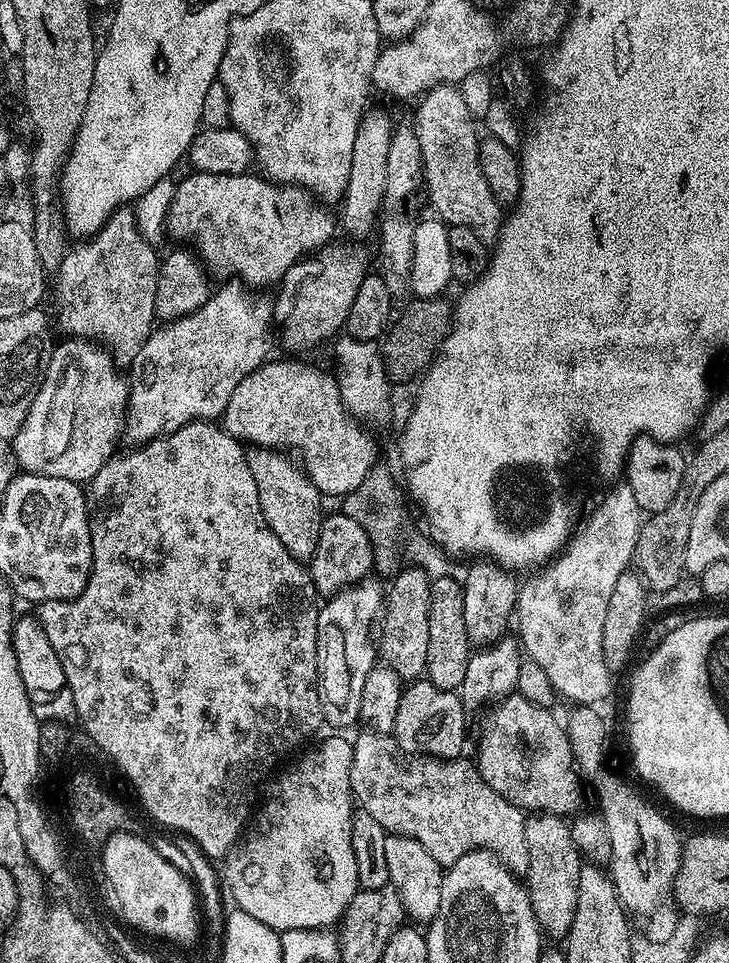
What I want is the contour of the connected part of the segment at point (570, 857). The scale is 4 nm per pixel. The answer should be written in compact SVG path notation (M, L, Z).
M537 812L529 815L524 825L530 854L526 887L534 906L536 921L547 935L549 932L552 936L567 937L574 922L574 910L578 906L578 874L582 863L580 847L576 845L571 823L553 812Z

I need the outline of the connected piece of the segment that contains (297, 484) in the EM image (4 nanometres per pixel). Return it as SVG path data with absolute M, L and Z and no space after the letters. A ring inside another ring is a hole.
M252 446L247 449L247 454L250 474L254 474L254 482L258 486L258 506L262 506L262 518L266 518L266 526L270 526L270 530L274 531L295 560L311 561L326 515L326 509L320 505L321 492L287 451Z

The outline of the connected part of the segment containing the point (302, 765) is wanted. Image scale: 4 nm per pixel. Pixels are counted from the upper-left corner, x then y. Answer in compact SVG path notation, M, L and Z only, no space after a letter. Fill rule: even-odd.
M344 734L332 735L336 736L326 737L317 748L310 749L305 756L297 755L291 761L293 764L284 773L281 771L271 781L271 784L273 783L272 789L269 790L268 797L264 800L264 805L262 805L262 800L254 819L251 821L250 827L247 829L246 835L237 843L231 855L227 857L226 863L223 865L223 867L225 866L224 870L222 868L223 879L225 881L228 879L228 886L226 882L227 895L229 897L232 895L233 902L240 907L237 909L245 916L258 918L258 922L266 922L266 926L276 929L279 933L286 930L306 930L307 928L325 928L328 930L333 926L339 925L340 921L344 919L344 912L350 906L354 894L360 888L358 866L354 862L354 842L352 841L352 813L354 811L354 797L352 794L352 783L350 782L352 740L349 737L344 737L347 736Z

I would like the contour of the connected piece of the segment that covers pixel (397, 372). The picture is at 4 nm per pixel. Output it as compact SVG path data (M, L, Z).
M443 295L430 298L416 298L404 308L404 313L397 315L391 321L390 327L382 340L384 365L389 381L412 380L415 381L427 369L428 365L436 359L436 353L444 345L445 338L452 328L453 301Z

